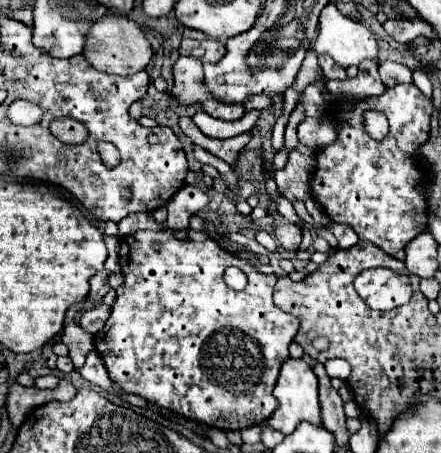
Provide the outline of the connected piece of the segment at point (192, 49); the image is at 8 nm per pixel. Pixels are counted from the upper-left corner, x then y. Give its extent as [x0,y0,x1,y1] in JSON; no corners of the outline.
[179,39,225,63]

